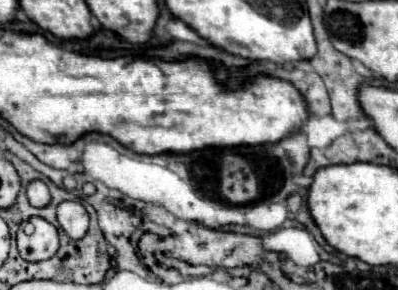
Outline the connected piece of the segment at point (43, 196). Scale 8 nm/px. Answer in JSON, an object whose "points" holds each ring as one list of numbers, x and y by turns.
{"points":[[35,180,27,186,27,198,31,202,31,206,35,208,45,208,49,202,51,202,51,194,49,194,49,188,45,182,41,180]]}

